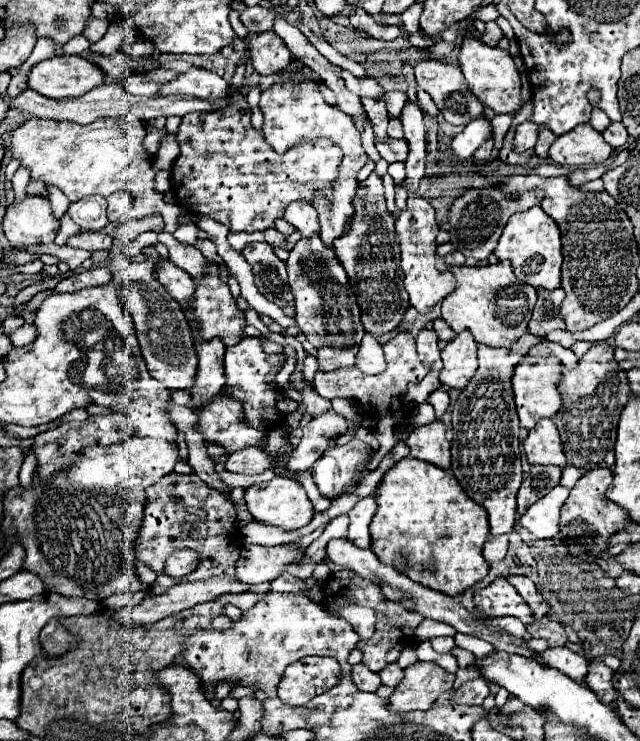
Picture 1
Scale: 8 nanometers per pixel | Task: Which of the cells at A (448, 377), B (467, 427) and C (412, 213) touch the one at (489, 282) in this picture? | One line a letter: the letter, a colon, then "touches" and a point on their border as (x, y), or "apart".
A: touches (471, 333)
B: touches (503, 347)
C: touches (455, 285)

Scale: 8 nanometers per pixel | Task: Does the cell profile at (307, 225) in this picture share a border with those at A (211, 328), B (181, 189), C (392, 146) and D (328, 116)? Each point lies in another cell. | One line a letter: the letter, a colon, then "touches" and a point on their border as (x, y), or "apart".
A: apart
B: touches (294, 201)
C: apart
D: touches (317, 216)

